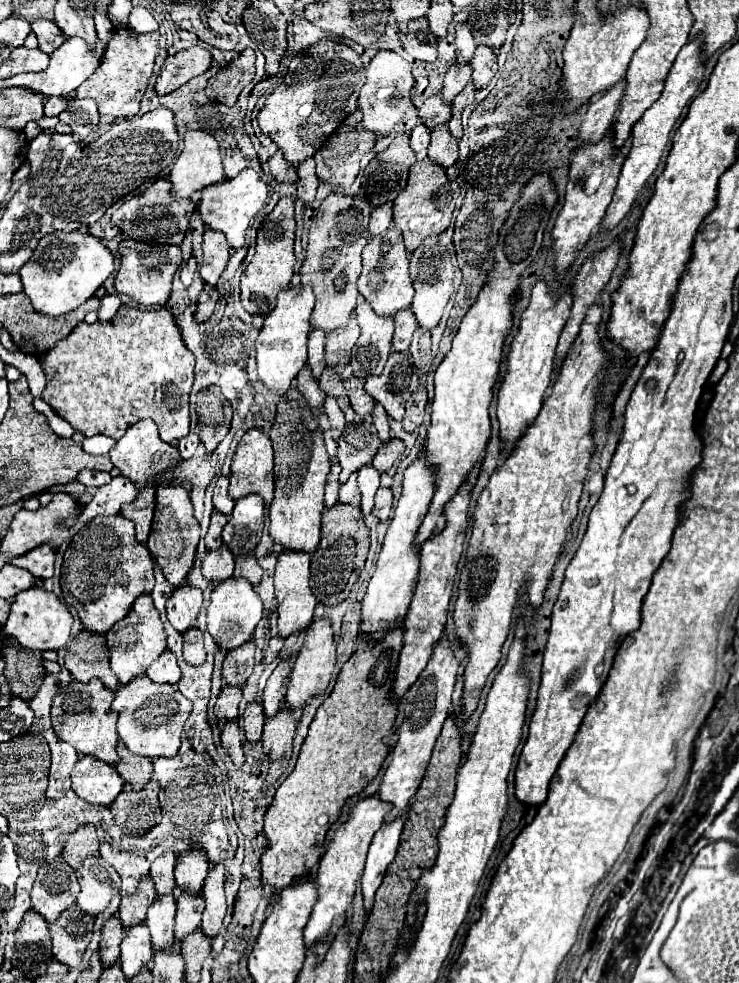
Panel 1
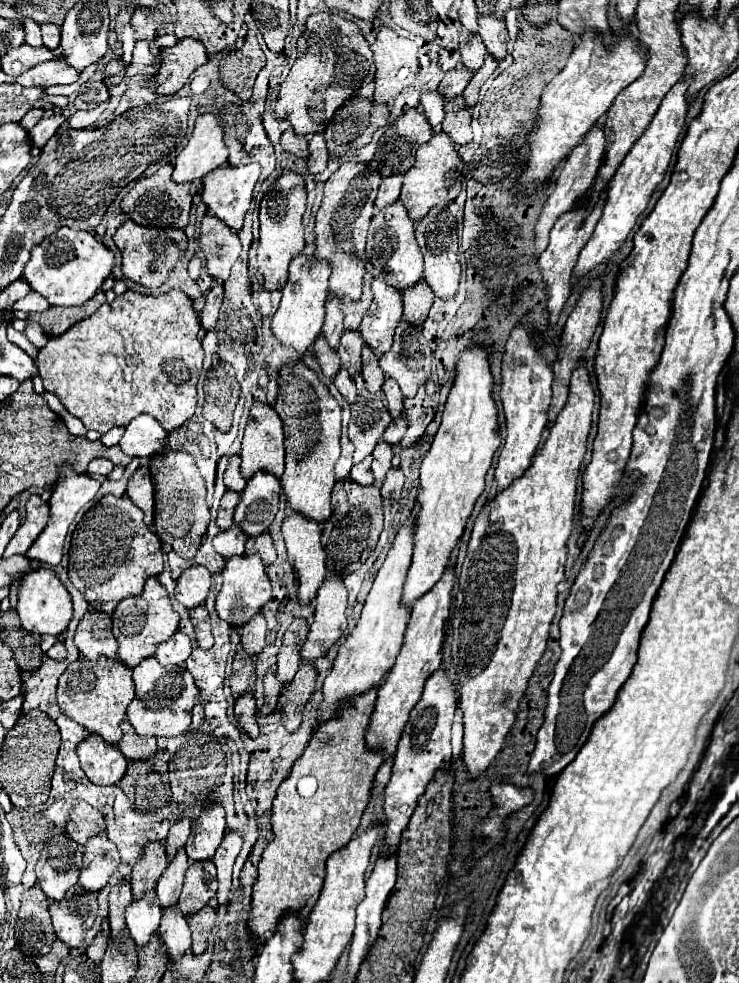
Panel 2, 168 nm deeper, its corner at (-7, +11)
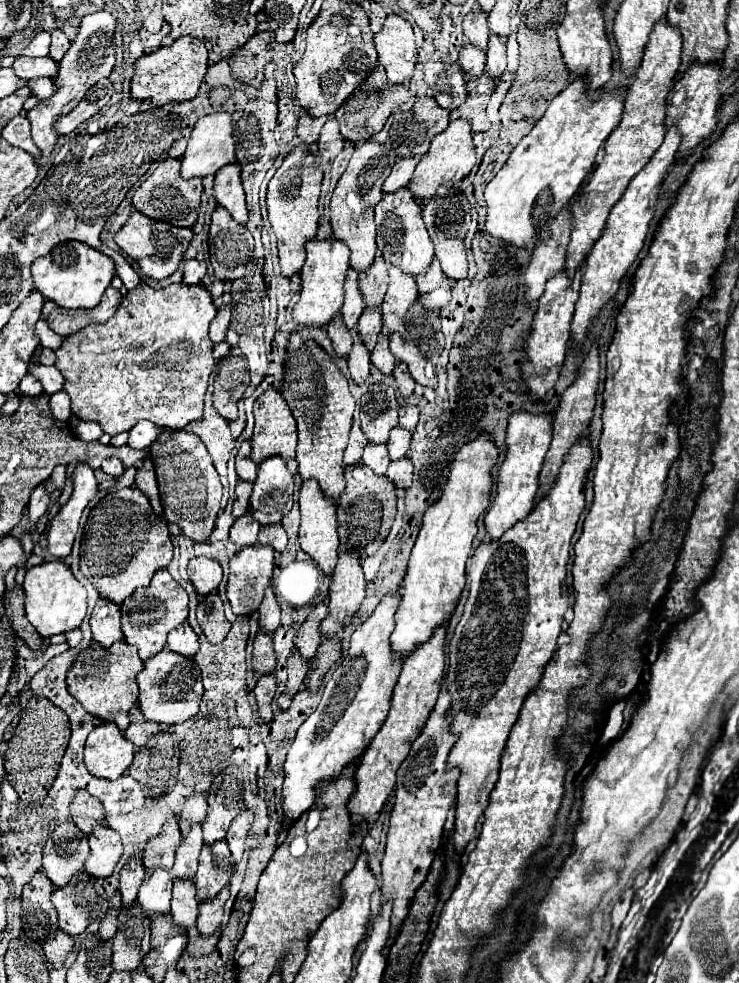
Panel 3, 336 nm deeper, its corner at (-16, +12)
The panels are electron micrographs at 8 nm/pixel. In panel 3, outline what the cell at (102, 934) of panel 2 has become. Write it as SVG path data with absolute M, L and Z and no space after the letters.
M110 907L108 911L106 911L106 917L100 921L100 937L102 939L112 939L114 937L114 933L116 933L116 929L118 929L118 907Z

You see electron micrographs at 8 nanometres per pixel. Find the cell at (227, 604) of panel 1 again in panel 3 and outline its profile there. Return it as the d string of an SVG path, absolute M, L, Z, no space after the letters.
M256 543L242 547L230 559L226 595L236 615L250 615L260 607L264 591L272 581L272 569L274 549L270 545Z

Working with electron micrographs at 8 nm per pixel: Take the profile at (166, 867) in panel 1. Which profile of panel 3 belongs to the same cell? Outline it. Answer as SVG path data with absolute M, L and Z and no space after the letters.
M194 793L188 797L188 801L184 803L184 809L180 813L180 829L182 829L182 835L188 833L188 827L192 823L202 823L206 817L206 797L200 795L200 793Z

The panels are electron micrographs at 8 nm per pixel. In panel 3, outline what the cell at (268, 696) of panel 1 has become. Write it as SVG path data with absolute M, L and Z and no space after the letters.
M318 603L312 613L308 615L308 619L302 623L302 627L298 629L296 637L294 637L294 643L296 643L296 649L300 651L300 655L304 655L306 659L312 659L320 641L322 641L322 635L320 635L320 623L322 619L328 615L328 605L324 603Z

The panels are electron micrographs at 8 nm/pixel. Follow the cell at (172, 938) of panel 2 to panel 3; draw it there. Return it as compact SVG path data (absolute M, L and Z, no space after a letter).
M174 879L172 917L180 927L192 927L198 917L198 899L194 879Z

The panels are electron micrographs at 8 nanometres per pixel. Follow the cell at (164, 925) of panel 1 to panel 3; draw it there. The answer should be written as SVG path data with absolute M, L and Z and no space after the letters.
M194 823L190 833L186 837L182 837L182 841L176 847L176 863L170 869L172 877L176 877L176 879L194 877L194 873L198 869L198 855L200 855L202 845L204 845L202 825Z

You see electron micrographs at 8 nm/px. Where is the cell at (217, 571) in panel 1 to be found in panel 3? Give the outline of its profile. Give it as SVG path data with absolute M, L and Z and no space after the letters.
M246 513L246 515L242 515L240 519L234 521L234 525L230 529L230 539L238 547L254 545L258 531L260 531L260 523L252 517L252 513Z

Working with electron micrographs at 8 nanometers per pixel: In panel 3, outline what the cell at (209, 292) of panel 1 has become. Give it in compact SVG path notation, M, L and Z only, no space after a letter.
M224 301L222 307L218 309L218 315L210 323L210 339L212 339L212 343L222 343L226 339L228 323L230 323L230 303Z

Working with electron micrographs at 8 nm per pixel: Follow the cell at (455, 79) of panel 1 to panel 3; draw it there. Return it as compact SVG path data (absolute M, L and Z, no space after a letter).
M472 9L466 17L464 17L464 33L470 39L470 43L476 43L476 47L480 49L488 49L488 13L482 9Z

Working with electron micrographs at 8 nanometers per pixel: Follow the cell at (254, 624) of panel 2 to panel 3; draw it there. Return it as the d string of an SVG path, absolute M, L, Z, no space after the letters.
M272 587L266 589L266 595L264 595L264 601L260 605L260 623L264 625L264 629L268 633L274 633L278 623L280 623L280 607L276 603L276 597L274 597L274 591Z

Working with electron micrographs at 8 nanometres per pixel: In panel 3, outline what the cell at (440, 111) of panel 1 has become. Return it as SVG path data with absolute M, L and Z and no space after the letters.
M466 45L466 47L462 47L458 61L464 67L466 77L480 75L486 69L486 51L482 51L476 45Z

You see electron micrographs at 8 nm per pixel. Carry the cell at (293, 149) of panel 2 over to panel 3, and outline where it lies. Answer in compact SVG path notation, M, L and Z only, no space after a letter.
M308 113L302 115L298 119L298 127L296 127L296 133L298 133L300 141L306 143L306 145L316 143L318 141L318 135L320 135L320 129L326 123L326 119L328 119L326 115L322 115L322 117L310 117Z

